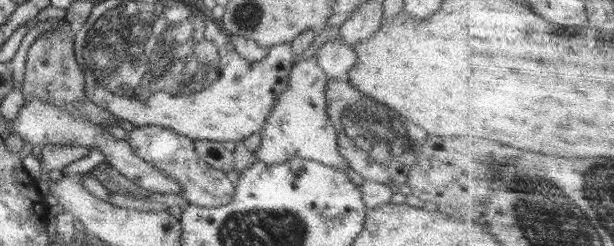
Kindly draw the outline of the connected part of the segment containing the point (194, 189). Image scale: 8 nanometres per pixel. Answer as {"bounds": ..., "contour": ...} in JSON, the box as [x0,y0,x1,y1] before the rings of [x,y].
{"bounds":[127,126,235,208],"contour":[[[141,126],[130,131],[127,140],[137,157],[147,161],[155,169],[159,169],[158,171],[181,185],[185,198],[190,204],[208,208],[219,207],[227,205],[233,199],[235,195],[233,183],[222,170],[200,159],[190,137],[161,126]]]}

